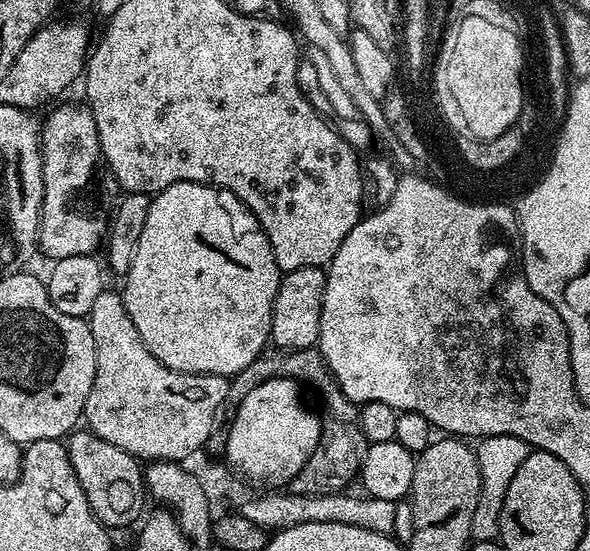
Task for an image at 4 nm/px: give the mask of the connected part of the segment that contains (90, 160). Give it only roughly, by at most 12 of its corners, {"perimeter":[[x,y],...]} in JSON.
{"perimeter":[[91,108],[40,125],[41,253],[91,256],[106,236]]}

